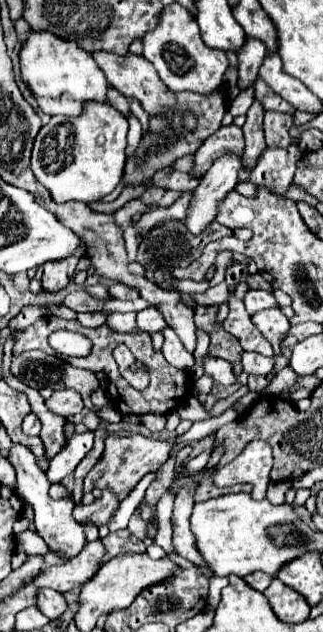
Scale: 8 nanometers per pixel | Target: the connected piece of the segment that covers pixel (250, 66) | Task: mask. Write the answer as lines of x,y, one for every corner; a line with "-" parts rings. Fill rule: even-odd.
248,39
244,41
244,47
238,51
238,71
240,71
240,87
246,87
256,81
256,73
260,63
266,57
264,41
260,39

